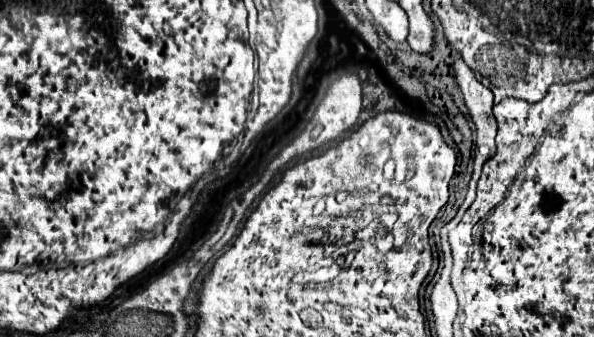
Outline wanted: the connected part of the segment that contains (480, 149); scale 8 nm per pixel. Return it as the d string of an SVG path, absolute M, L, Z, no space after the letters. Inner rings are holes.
M461 57L453 61L453 77L455 83L459 85L465 105L469 109L469 115L477 127L477 141L475 141L475 175L469 183L469 197L467 201L473 201L475 189L477 189L477 179L479 179L479 169L481 165L493 157L495 153L495 133L497 133L497 121L493 117L493 91L485 85L481 85L475 77L475 73L465 65Z

